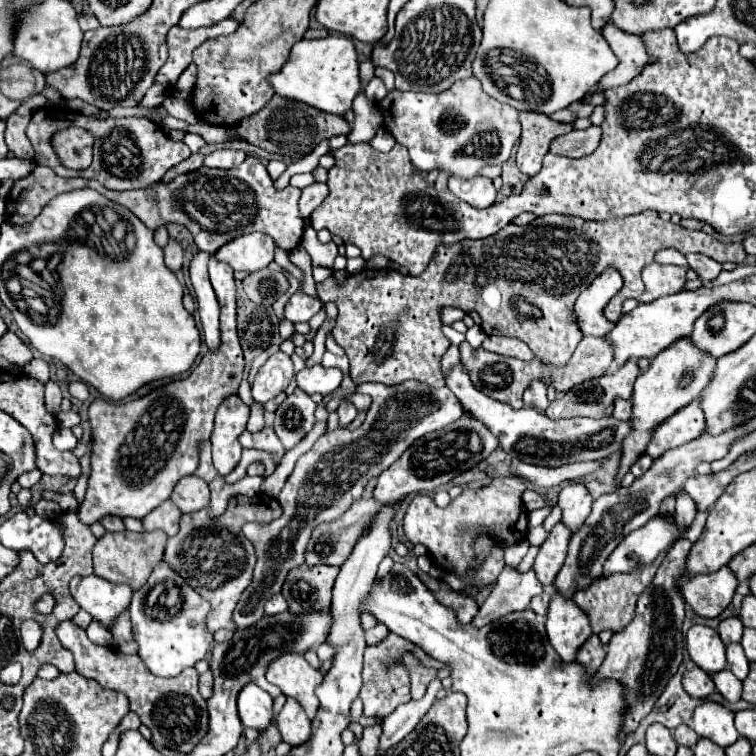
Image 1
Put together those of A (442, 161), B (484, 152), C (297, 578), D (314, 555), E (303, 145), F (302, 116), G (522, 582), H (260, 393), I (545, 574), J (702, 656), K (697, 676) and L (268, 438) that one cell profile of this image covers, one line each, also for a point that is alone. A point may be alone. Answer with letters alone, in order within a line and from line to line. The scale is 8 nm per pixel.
A B
C
D
E F
G
H
I
J
K
L

